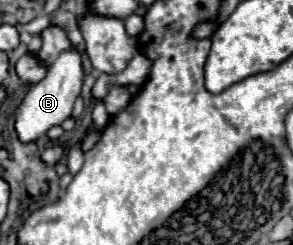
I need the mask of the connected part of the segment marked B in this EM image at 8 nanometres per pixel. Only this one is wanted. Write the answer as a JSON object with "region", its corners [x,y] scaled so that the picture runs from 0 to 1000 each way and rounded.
{"region":[[[259,188],[212,212],[191,253],[164,278],[164,302],[150,327],[137,327],[109,367],[89,384],[82,416],[55,449],[55,539],[75,580],[116,580],[137,547],[164,539],[164,522],[212,506],[239,465],[253,408],[273,392],[287,335],[287,278],[280,278],[280,229]]]}

